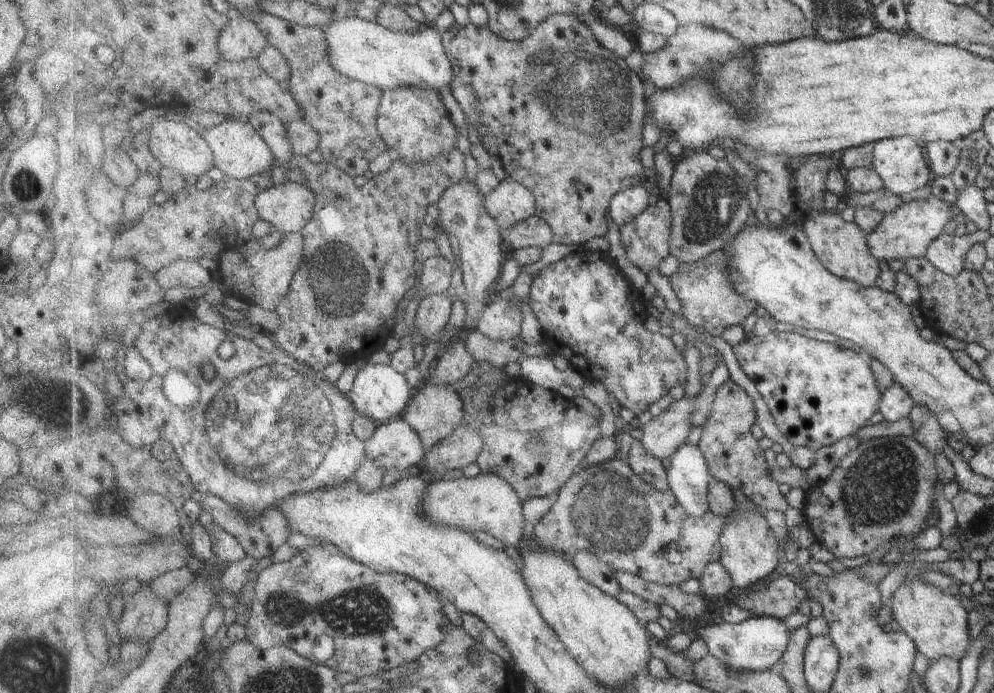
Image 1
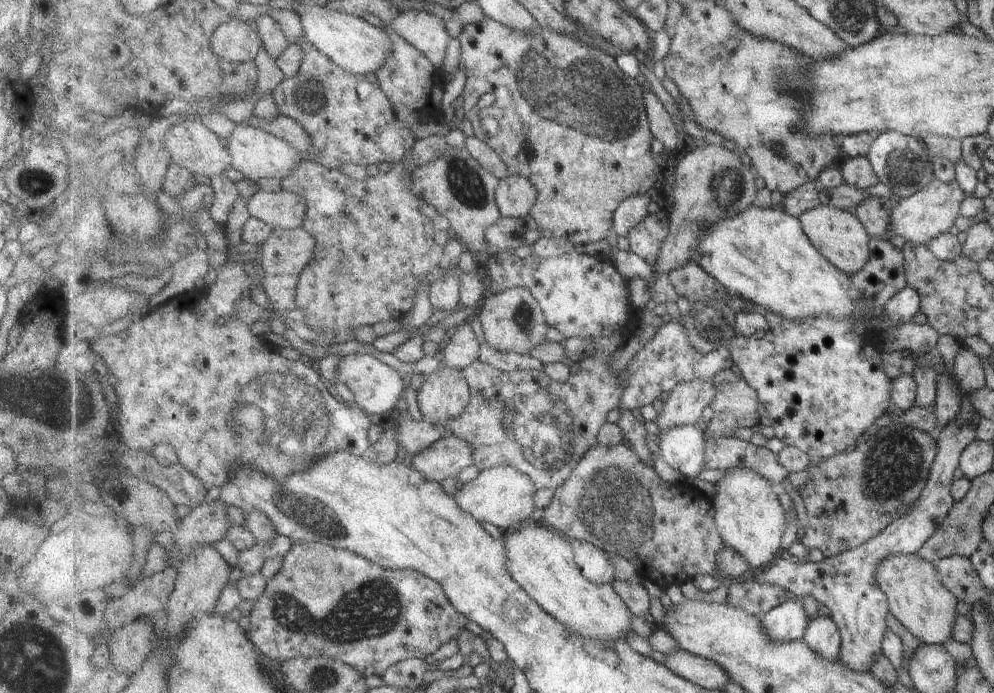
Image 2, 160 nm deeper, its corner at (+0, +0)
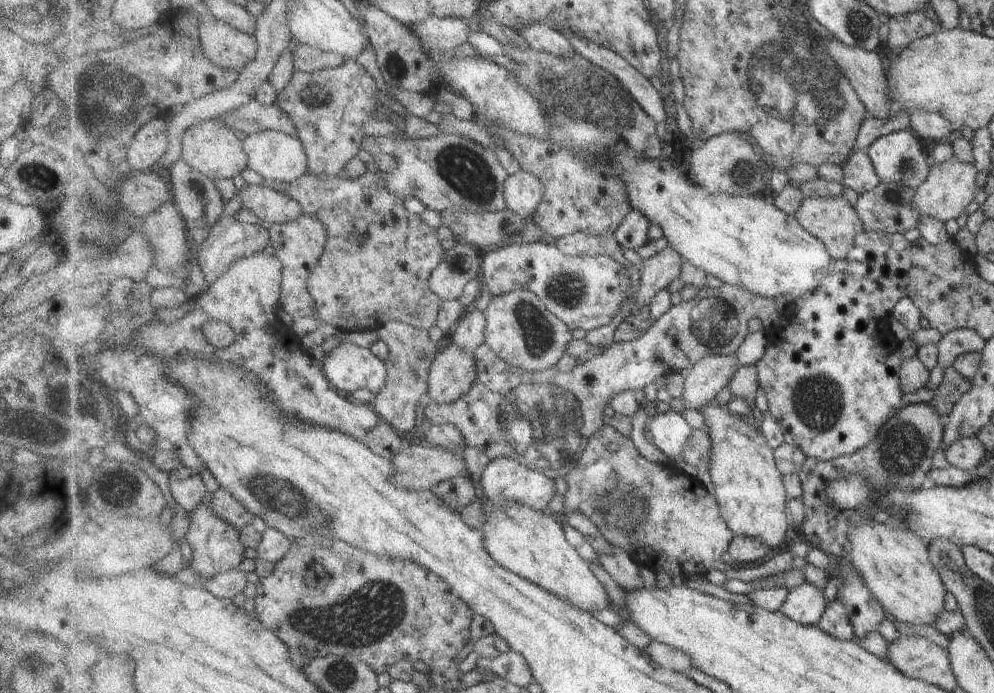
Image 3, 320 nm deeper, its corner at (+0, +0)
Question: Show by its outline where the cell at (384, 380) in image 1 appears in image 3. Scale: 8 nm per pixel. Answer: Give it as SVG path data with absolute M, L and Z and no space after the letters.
M344 342L338 348L325 354L322 361L325 372L336 389L350 395L367 389L375 398L388 384L388 366L369 347L362 348L352 342Z

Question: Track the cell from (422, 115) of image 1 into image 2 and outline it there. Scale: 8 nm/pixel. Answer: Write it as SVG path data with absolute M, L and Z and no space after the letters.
M388 26L386 30L392 36L392 42L395 45L394 52L392 52L391 59L384 68L380 68L376 76L379 78L380 88L396 112L396 118L410 130L421 128L425 122L446 125L445 114L442 110L442 98L444 98L445 90L444 77L439 75L424 52L420 52L416 46L412 46L394 28Z

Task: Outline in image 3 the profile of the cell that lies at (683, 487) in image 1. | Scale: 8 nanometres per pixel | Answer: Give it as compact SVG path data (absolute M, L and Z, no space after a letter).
M670 410L656 413L647 423L654 436L655 444L672 461L684 461L684 448L694 434L695 428L686 420L683 413Z

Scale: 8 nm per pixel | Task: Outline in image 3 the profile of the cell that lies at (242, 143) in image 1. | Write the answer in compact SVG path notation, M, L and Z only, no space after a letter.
M269 129L248 135L244 140L244 148L250 156L250 168L260 174L265 181L294 182L311 171L311 161L303 141L287 133Z

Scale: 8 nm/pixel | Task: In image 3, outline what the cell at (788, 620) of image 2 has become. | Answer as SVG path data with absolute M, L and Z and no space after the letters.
M807 582L790 592L782 612L792 620L796 620L798 624L819 626L828 608L824 590Z

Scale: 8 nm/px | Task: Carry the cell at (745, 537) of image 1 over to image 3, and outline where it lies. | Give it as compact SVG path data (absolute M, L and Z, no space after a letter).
M717 401L701 412L707 419L712 436L711 476L717 490L717 500L723 516L735 535L758 537L764 540L772 552L777 552L786 542L788 528L792 520L788 509L788 490L784 486L784 475L776 462L775 450L768 444L766 436L756 428L759 421L749 421L745 417L730 412L728 406Z

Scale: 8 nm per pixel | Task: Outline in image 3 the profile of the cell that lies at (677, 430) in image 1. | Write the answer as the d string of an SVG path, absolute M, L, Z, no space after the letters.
M738 355L736 356L712 356L707 359L703 359L696 367L686 374L685 389L682 396L683 404L686 409L699 410L702 408L708 408L712 402L716 401L718 394L728 387L738 368L740 367L740 360Z

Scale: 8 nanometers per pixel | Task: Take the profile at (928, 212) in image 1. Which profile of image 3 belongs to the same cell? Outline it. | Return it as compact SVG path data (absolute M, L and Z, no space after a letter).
M952 156L950 160L946 160L942 164L931 163L929 176L922 186L918 186L914 199L914 208L919 213L919 220L932 216L938 222L945 224L964 213L966 206L975 200L978 189L976 170L973 164L960 162L956 156Z

